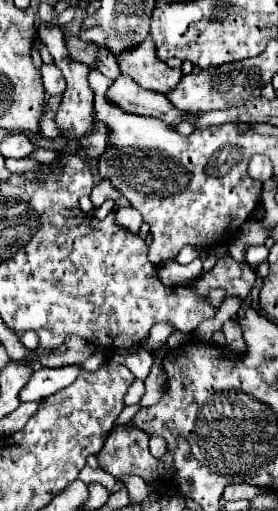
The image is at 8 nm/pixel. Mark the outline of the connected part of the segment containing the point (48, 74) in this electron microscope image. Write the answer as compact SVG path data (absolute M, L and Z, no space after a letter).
M43 65L41 75L43 75L43 81L47 83L47 87L45 87L47 93L59 93L61 95L65 91L65 79L63 79L57 65Z

